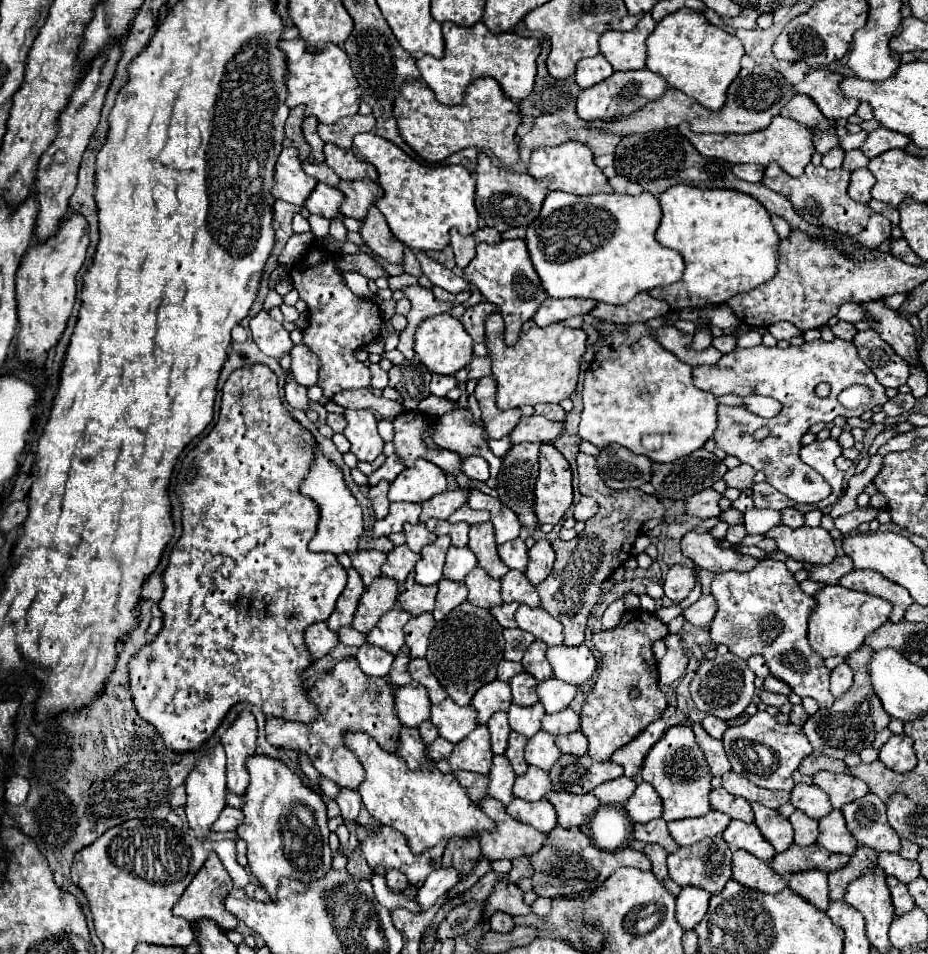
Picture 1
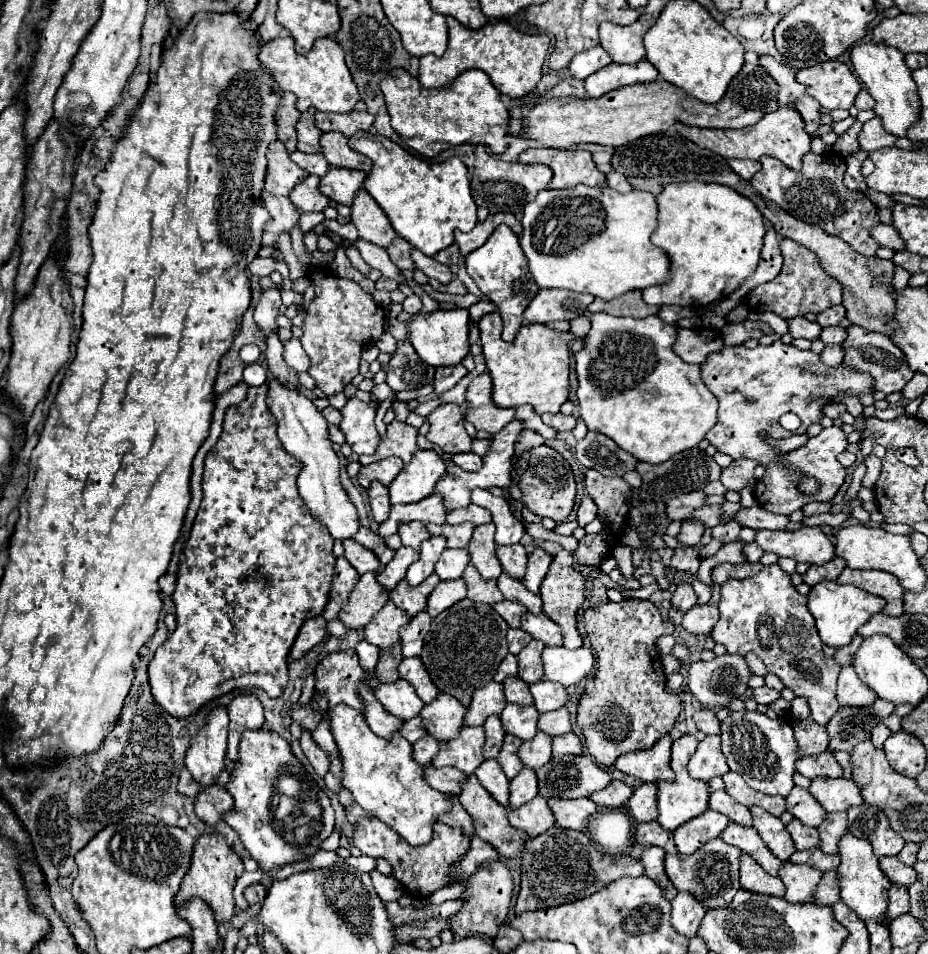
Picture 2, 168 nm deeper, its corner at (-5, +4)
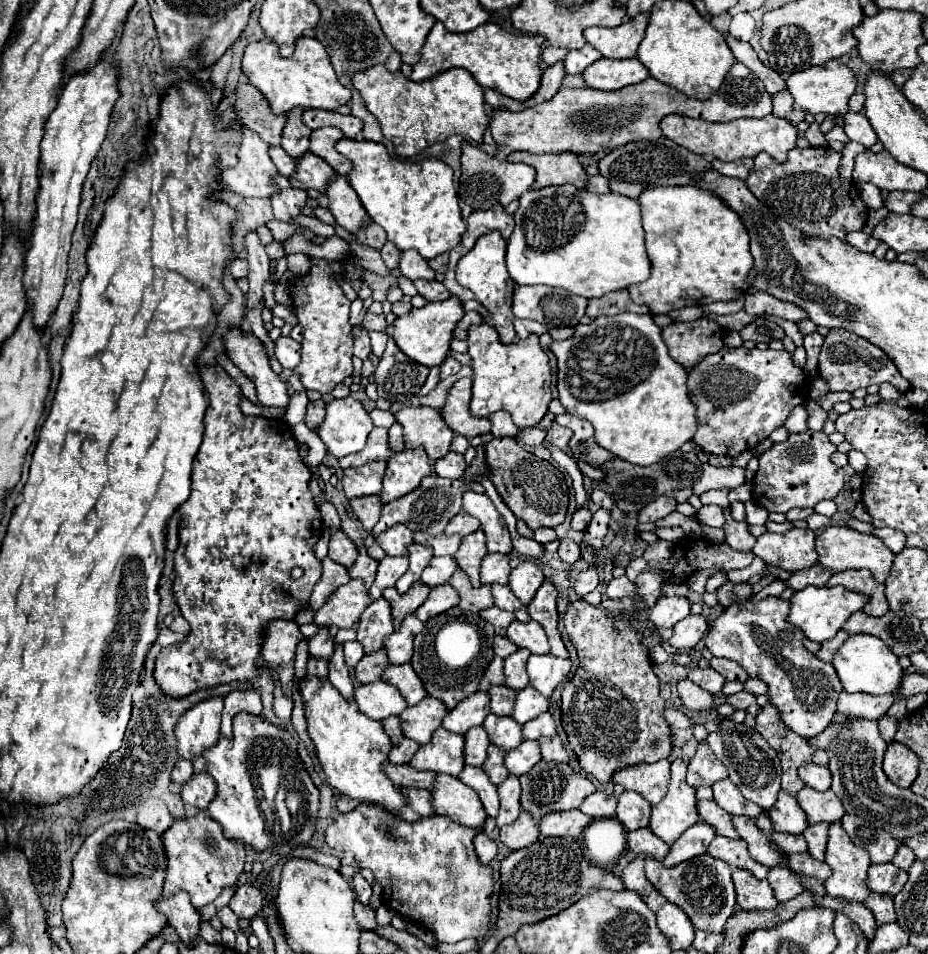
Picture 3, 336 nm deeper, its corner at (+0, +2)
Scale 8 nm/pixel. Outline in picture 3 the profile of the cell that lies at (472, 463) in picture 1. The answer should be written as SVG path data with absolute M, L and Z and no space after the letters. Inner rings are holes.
M447 452L441 460L435 462L435 474L443 478L451 478L451 480L463 478L465 470L467 470L467 464L463 460L463 454L457 454L457 452Z

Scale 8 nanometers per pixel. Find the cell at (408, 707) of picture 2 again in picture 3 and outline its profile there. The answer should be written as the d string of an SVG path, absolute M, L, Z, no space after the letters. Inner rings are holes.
M381 680L355 688L355 702L357 708L363 710L363 714L371 720L385 720L387 716L399 716L407 708L407 702L399 694L399 690Z

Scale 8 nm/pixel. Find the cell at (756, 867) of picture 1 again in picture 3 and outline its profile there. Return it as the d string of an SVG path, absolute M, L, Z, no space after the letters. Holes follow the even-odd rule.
M733 868L733 884L737 890L737 904L743 910L775 910L777 902L767 880L757 880L747 870Z

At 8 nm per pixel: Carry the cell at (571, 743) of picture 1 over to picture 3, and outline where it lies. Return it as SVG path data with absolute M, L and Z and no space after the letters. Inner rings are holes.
M559 736L553 738L539 738L539 748L543 754L543 760L553 760L553 762L569 762L569 754L561 742Z

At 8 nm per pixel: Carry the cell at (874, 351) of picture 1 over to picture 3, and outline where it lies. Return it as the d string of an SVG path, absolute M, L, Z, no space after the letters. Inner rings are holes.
M833 328L825 336L825 342L819 354L819 376L827 382L831 392L841 392L841 390L853 392L857 388L867 388L871 384L883 384L883 382L893 384L899 392L907 392L911 388L911 384L901 378L899 370L881 348L841 328Z

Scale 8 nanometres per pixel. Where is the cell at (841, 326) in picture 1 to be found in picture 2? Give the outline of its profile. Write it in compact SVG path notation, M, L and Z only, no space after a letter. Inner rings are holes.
M830 326L830 328L824 328L820 338L826 342L826 344L842 344L844 342L844 336L846 336L846 328L842 326Z

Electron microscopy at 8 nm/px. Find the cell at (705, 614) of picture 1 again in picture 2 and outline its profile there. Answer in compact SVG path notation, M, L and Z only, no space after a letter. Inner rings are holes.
M696 604L684 614L682 626L692 634L710 634L714 624L718 622L718 606L714 604Z

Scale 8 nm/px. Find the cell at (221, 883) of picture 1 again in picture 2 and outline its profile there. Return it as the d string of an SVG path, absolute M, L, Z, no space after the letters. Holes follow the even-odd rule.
M220 834L200 836L196 840L196 846L194 846L192 866L182 880L178 896L174 898L176 908L182 908L192 898L202 898L214 910L218 922L232 922L232 916L234 916L234 910L236 910L236 904L234 904L234 898L232 898L232 888L234 888L234 884L236 884L236 880L240 878L242 872L244 872L242 860L236 852L232 852L232 848L226 844L224 836L220 836Z

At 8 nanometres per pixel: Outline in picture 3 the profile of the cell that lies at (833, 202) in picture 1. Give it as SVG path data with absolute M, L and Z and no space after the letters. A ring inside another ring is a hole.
M829 146L803 148L803 150L793 148L789 150L789 158L783 164L775 162L769 154L761 152L755 156L755 168L749 172L745 182L747 182L747 188L759 198L759 202L763 202L773 214L777 214L791 226L799 228L801 232L811 236L823 236L823 238L835 236L839 240L845 240L849 232L861 230L863 224L867 222L867 206L861 200L859 186L855 182L843 182L843 178L839 178L839 172L837 172L839 160L841 160L841 154Z

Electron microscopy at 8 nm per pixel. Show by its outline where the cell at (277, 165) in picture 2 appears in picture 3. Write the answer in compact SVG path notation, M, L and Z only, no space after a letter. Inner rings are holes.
M241 128L241 132L243 138L237 152L237 164L223 168L219 180L231 192L253 198L269 198L277 190L273 182L277 168L267 154L269 146L253 130Z

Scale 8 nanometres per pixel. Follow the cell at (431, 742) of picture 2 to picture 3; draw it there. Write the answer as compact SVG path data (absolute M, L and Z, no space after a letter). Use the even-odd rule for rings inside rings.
M403 738L403 742L399 742L399 744L395 744L391 748L389 762L393 762L393 764L407 764L417 750L419 750L419 744L417 742L413 742L409 738Z

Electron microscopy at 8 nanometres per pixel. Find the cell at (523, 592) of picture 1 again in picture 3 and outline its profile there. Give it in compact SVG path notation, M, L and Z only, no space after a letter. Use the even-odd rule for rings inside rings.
M493 584L491 586L491 592L493 592L493 600L495 600L495 606L499 606L501 610L507 610L507 612L513 612L515 618L519 622L529 622L529 614L527 614L527 608L515 598L515 594L511 592L509 586L501 586L501 584Z

